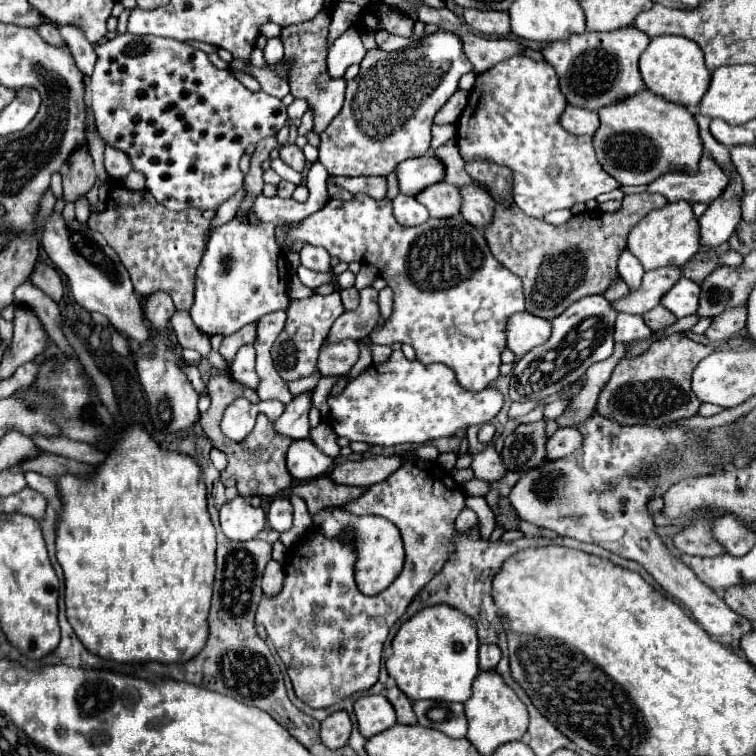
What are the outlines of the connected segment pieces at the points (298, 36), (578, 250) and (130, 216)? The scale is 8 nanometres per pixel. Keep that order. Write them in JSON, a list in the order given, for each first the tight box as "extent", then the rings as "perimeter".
[{"extent":[281,12,345,134],"perimeter":[[[319,12],[313,20],[305,22],[305,24],[295,24],[295,26],[287,26],[281,32],[283,44],[285,44],[285,60],[291,62],[291,70],[289,70],[289,86],[291,86],[291,94],[295,98],[305,98],[309,102],[309,106],[313,106],[315,110],[315,132],[321,134],[327,124],[331,122],[331,118],[337,116],[337,112],[343,106],[343,98],[345,98],[345,80],[331,80],[327,76],[327,66],[325,66],[325,58],[327,58],[327,30],[329,30],[329,22],[331,22],[331,14],[329,12]]]},{"extent":[417,182,667,320],"perimeter":[[[437,182],[425,188],[417,196],[417,200],[429,210],[433,218],[459,216],[459,208],[461,208],[461,216],[469,224],[481,230],[485,230],[495,216],[493,224],[485,230],[487,244],[493,256],[499,260],[499,264],[507,266],[509,272],[521,278],[527,312],[545,320],[553,320],[555,316],[565,312],[567,306],[581,300],[583,296],[603,294],[609,286],[613,286],[619,278],[619,272],[617,272],[619,252],[623,252],[627,244],[629,230],[651,210],[667,204],[667,200],[661,194],[641,192],[641,194],[625,196],[621,208],[613,214],[605,214],[599,210],[581,212],[573,216],[569,222],[561,226],[553,226],[523,214],[517,206],[505,208],[497,204],[495,208],[495,200],[487,192],[475,186],[463,186],[459,194],[457,186]]]},{"extent":[87,182,213,310],"perimeter":[[[117,182],[107,198],[107,208],[91,216],[87,224],[101,232],[107,244],[117,252],[139,296],[147,296],[153,290],[167,290],[177,310],[189,310],[195,296],[195,272],[205,252],[205,232],[213,216],[213,210],[197,208],[171,212],[151,198],[147,190],[131,192]]]}]

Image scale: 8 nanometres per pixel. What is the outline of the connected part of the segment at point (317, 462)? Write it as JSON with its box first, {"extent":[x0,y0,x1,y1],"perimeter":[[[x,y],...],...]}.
{"extent":[287,438,335,482],"perimeter":[[[309,438],[307,440],[293,440],[287,452],[287,468],[291,476],[299,482],[313,480],[323,476],[335,460],[323,454]]]}

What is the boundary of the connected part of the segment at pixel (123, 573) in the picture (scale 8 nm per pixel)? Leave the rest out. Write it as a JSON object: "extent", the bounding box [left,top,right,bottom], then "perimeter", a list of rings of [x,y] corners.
{"extent":[57,426,215,664],"perimeter":[[[141,426],[129,428],[129,432],[119,440],[119,444],[111,450],[109,458],[97,466],[95,476],[91,480],[79,480],[75,476],[59,478],[59,494],[63,500],[61,512],[63,518],[57,520],[57,560],[65,574],[65,604],[67,604],[67,620],[79,636],[81,644],[95,656],[103,660],[113,660],[119,664],[143,664],[143,662],[159,662],[159,664],[185,664],[193,660],[207,644],[207,612],[211,608],[213,582],[215,582],[215,526],[207,512],[207,492],[203,484],[201,468],[193,458],[179,452],[161,450],[149,434]]]}

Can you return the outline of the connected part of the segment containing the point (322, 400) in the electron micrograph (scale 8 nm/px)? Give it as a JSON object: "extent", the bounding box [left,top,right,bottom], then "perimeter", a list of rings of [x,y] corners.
{"extent":[312,378,337,420],"perimeter":[[[321,378],[312,394],[313,405],[320,411],[325,420],[330,417],[327,397],[336,382],[337,378]]]}

